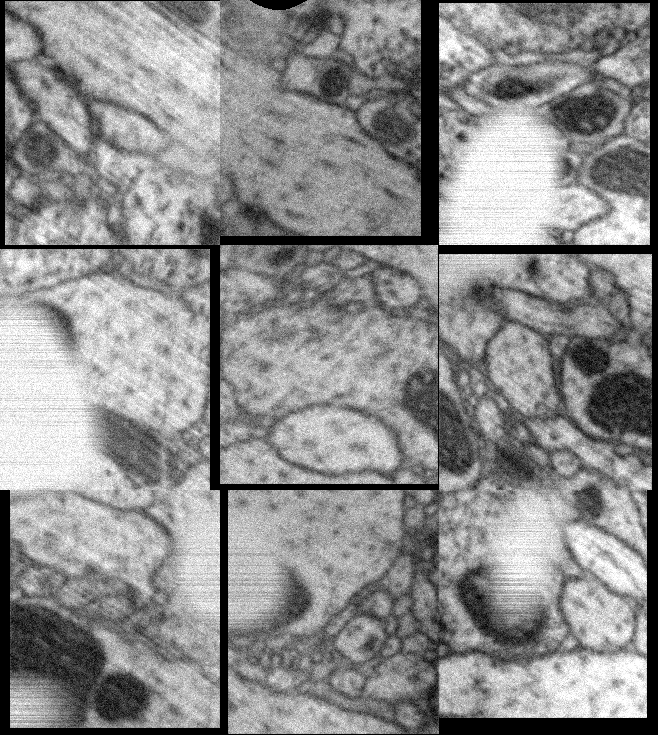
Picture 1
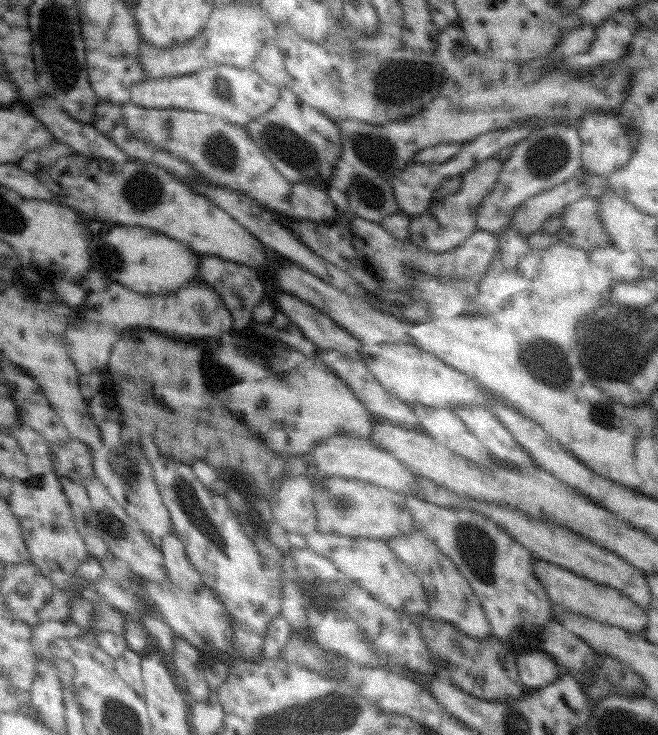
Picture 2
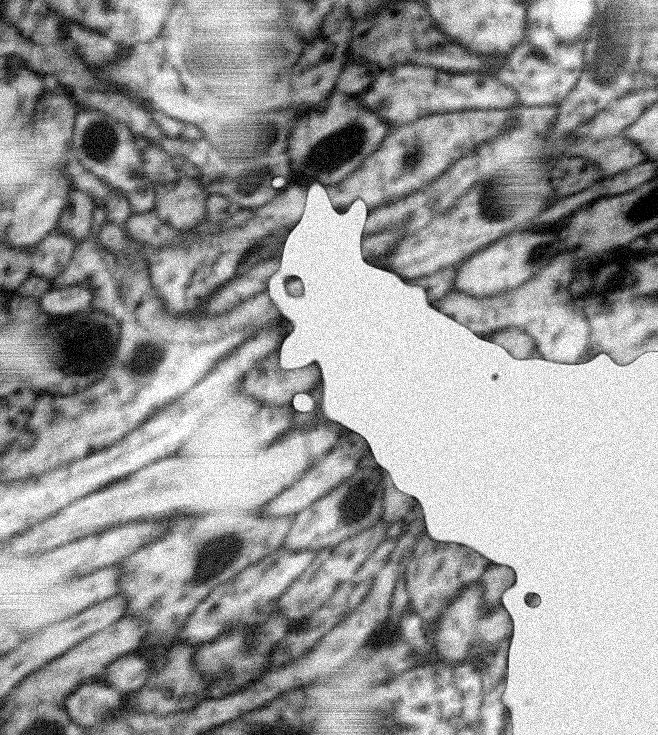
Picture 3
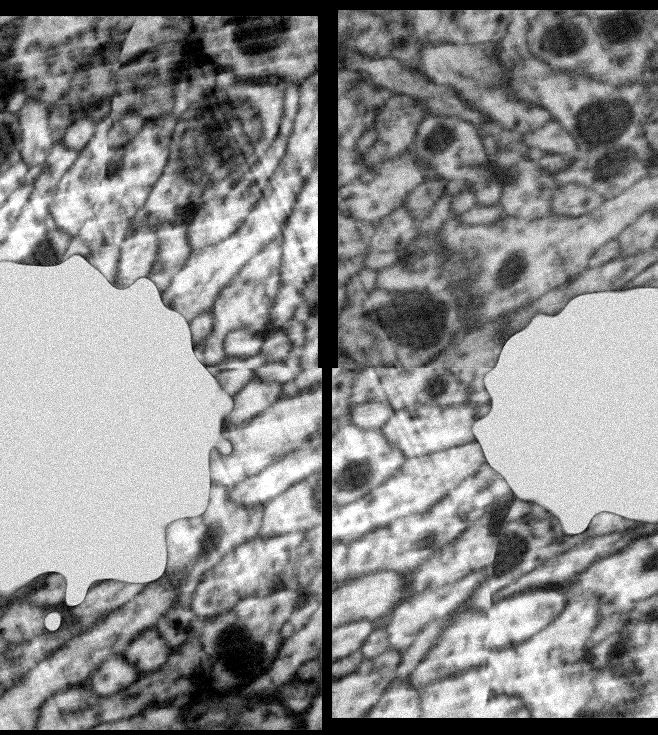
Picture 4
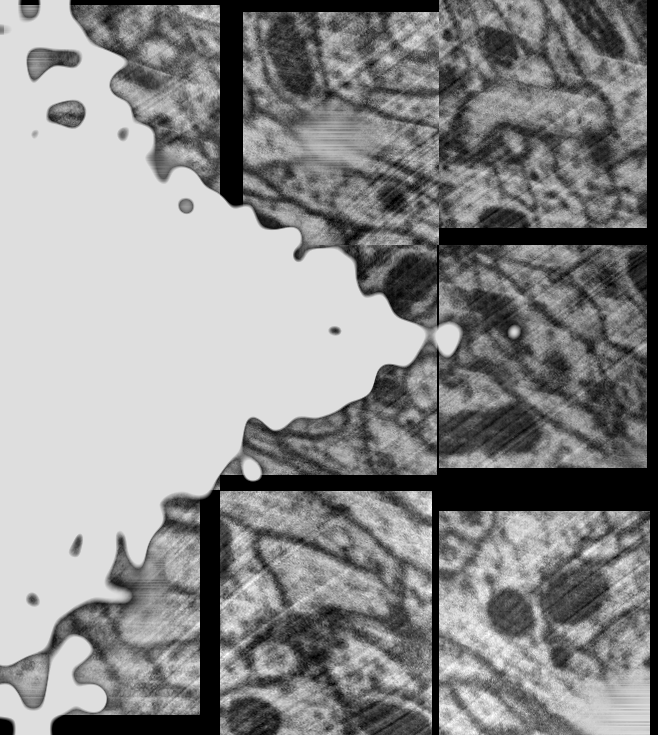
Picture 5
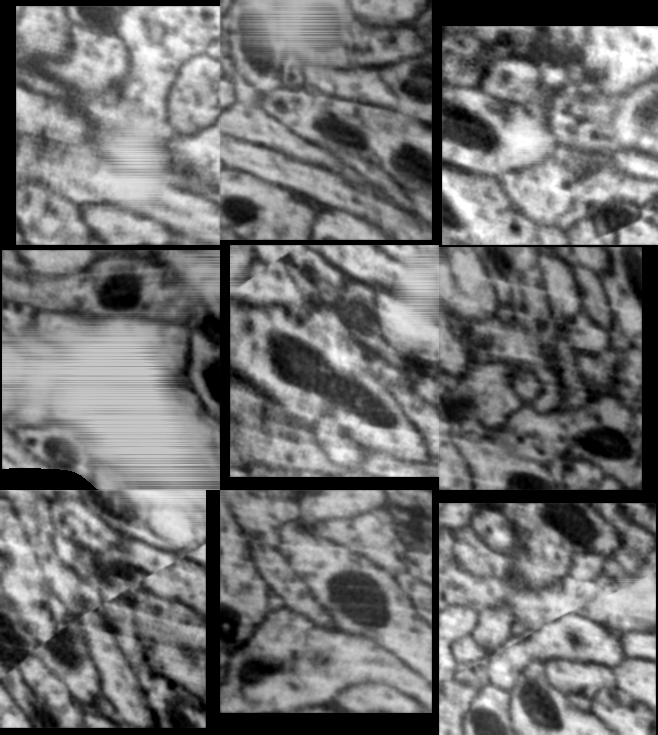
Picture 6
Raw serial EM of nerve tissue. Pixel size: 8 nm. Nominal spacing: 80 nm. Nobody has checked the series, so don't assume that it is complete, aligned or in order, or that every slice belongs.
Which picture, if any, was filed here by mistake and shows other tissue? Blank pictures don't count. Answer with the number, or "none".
1

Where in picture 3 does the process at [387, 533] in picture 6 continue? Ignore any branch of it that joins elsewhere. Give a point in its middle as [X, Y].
[309, 590]

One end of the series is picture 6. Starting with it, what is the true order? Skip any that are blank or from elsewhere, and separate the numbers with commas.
6, 5, 2, 3, 4

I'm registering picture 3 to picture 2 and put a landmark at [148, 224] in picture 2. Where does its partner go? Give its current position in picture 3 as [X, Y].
[495, 232]

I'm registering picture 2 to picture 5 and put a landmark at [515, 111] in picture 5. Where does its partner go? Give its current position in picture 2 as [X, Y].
[133, 598]

